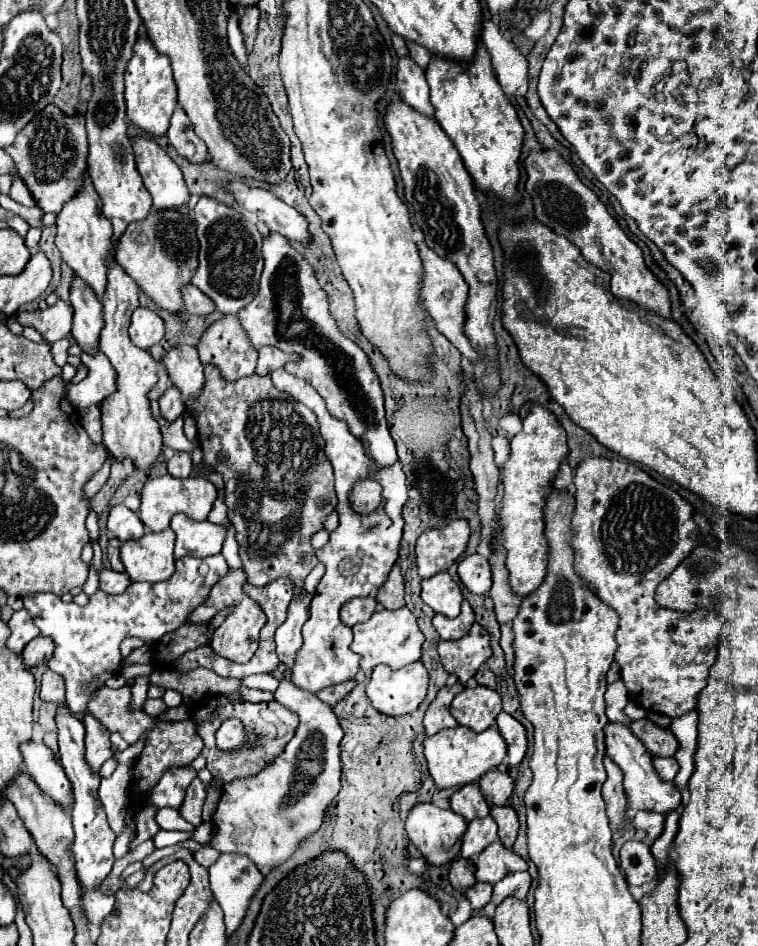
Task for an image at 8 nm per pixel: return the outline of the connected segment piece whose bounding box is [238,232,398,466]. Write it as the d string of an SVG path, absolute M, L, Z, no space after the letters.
M274 232L264 240L262 256L264 272L260 278L260 290L256 298L238 312L240 326L248 334L250 344L256 350L262 346L274 346L288 354L300 354L302 360L286 362L284 370L314 386L314 390L326 400L328 412L348 422L350 432L364 442L368 456L378 466L394 464L398 454L386 426L384 396L378 376L364 350L344 338L336 322L330 318L326 292L318 286L312 266L290 246L286 238Z

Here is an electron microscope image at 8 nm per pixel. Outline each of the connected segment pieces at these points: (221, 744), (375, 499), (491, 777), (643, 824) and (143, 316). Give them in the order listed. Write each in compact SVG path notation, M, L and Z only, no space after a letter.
M228 719L216 732L216 742L218 748L222 750L232 750L236 748L244 738L244 730L242 730L242 722L237 719Z
M362 480L362 482L358 482L354 486L354 490L350 492L350 500L352 500L354 510L356 512L364 512L364 514L372 512L380 504L380 500L382 500L380 492L382 492L382 488L374 480Z
M490 770L490 774L482 776L478 784L480 784L480 790L486 796L486 800L496 806L504 806L514 788L514 780L508 774L502 774L498 770Z
M636 812L632 818L632 826L636 830L642 830L648 838L656 840L664 830L664 814L656 812Z
M136 308L132 314L132 324L130 324L130 340L142 350L152 348L158 344L166 334L166 324L164 320L150 308Z

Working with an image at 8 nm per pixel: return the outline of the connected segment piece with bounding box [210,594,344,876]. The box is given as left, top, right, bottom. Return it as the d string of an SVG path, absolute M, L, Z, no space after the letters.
M310 594L300 602L290 602L286 622L276 630L276 654L286 666L284 678L274 692L274 700L294 710L300 718L294 738L284 754L256 776L234 780L222 788L218 810L214 812L216 832L210 846L226 854L246 854L266 876L272 868L286 862L298 846L312 836L324 822L328 804L340 790L340 740L344 736L332 708L318 700L314 692L302 690L290 682L294 656L302 648L302 626L308 620Z

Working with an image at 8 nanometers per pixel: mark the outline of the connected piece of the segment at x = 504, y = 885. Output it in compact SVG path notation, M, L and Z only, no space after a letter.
M514 872L514 874L508 874L506 878L502 878L500 882L494 884L494 892L492 892L492 904L498 906L504 898L508 896L514 896L518 900L524 900L526 894L528 894L528 888L530 888L530 876L528 872Z

